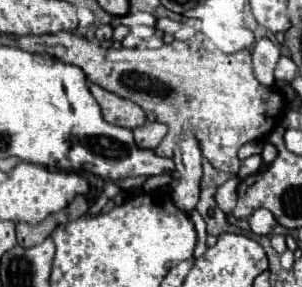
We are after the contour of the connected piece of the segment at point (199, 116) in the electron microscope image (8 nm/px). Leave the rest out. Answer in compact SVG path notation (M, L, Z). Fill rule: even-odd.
M59 32L59 34L43 34L43 36L23 36L17 38L17 44L25 52L45 52L61 62L75 64L79 66L87 78L121 96L127 98L135 104L139 104L147 118L151 122L163 122L169 126L169 134L163 138L163 142L155 148L159 156L171 158L173 156L173 146L183 130L191 130L203 150L203 156L217 168L229 174L237 174L241 168L241 160L237 158L237 150L247 144L247 142L257 142L263 140L267 134L273 132L273 128L281 122L281 100L285 106L285 98L279 94L279 90L271 90L269 86L259 84L259 80L253 76L251 68L251 52L249 50L239 50L235 54L223 54L219 52L203 34L201 42L199 40L187 40L187 42L171 42L163 44L157 50L147 50L147 48L103 48L97 42L89 42L73 32Z

